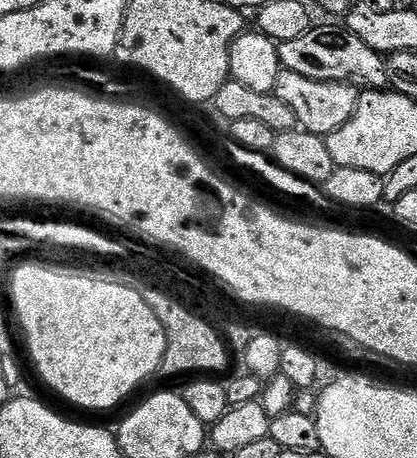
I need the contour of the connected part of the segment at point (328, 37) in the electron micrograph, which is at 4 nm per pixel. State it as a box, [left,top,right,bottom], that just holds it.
[278,29,388,89]

